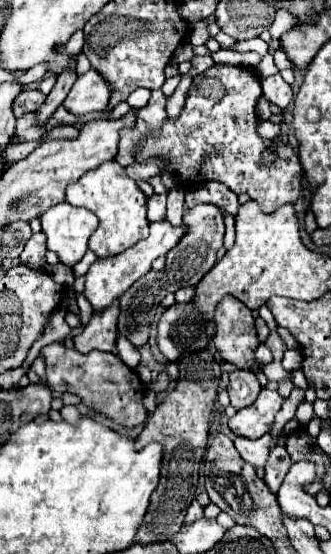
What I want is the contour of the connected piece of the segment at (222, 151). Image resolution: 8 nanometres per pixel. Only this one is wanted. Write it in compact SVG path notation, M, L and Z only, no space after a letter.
M212 65L192 79L180 117L174 121L166 119L162 129L146 139L136 161L158 155L166 161L170 173L178 173L182 185L220 181L238 195L248 193L266 213L276 211L284 203L296 203L300 195L302 167L292 147L280 145L272 167L260 163L260 153L270 145L270 141L260 139L256 133L258 117L254 109L260 97L262 89L256 71L232 65Z

